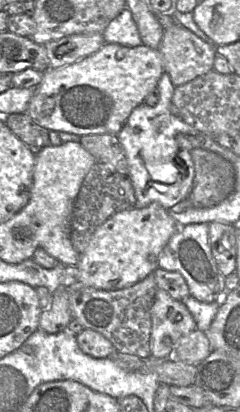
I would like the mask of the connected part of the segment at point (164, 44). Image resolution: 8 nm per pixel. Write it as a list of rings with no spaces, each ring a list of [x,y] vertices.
[[[176,23],[164,30],[158,48],[164,71],[175,87],[213,70],[216,47]]]

